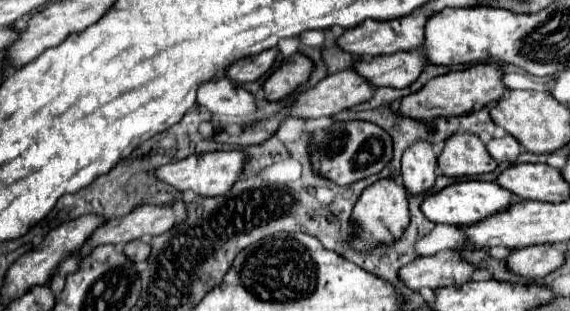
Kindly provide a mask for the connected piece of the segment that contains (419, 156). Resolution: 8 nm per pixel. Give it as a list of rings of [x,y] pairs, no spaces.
[[[415,142],[409,146],[401,160],[403,186],[411,196],[425,194],[435,184],[437,158],[429,142]]]

